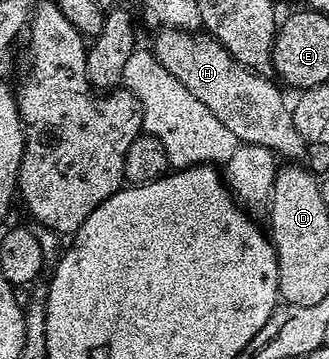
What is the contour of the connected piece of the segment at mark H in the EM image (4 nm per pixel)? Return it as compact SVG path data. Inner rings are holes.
M168 28L158 29L158 34L153 38L151 51L163 68L171 72L179 83L187 88L200 103L215 114L215 117L222 122L226 128L230 129L244 145L261 146L272 149L282 159L299 162L309 146L295 128L291 114L290 103L285 103L285 98L281 95L282 87L276 81L268 82L264 73L256 70L249 70L239 60L231 56L215 39L209 37L205 32L190 32L188 30L170 30Z

